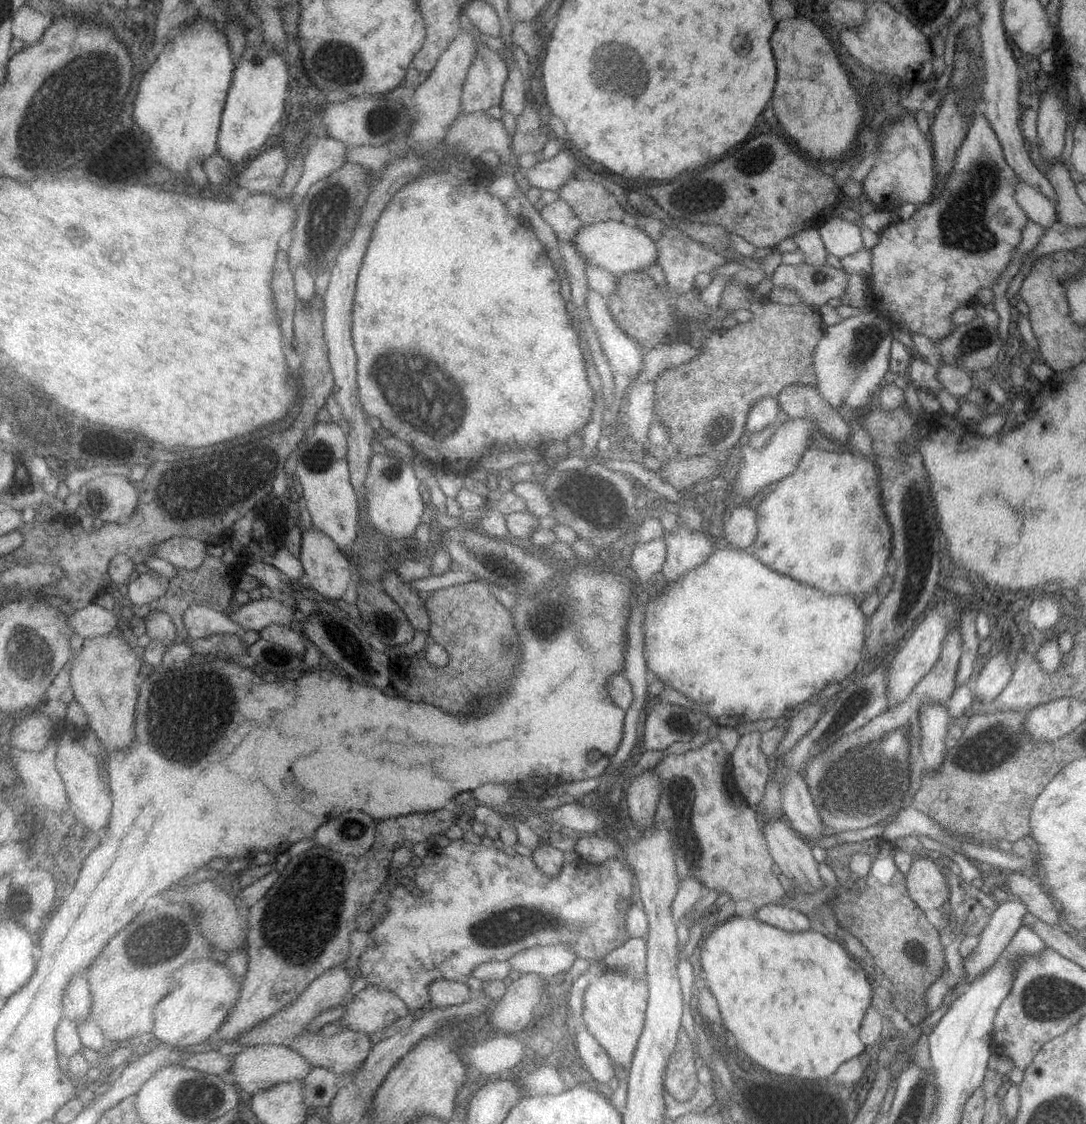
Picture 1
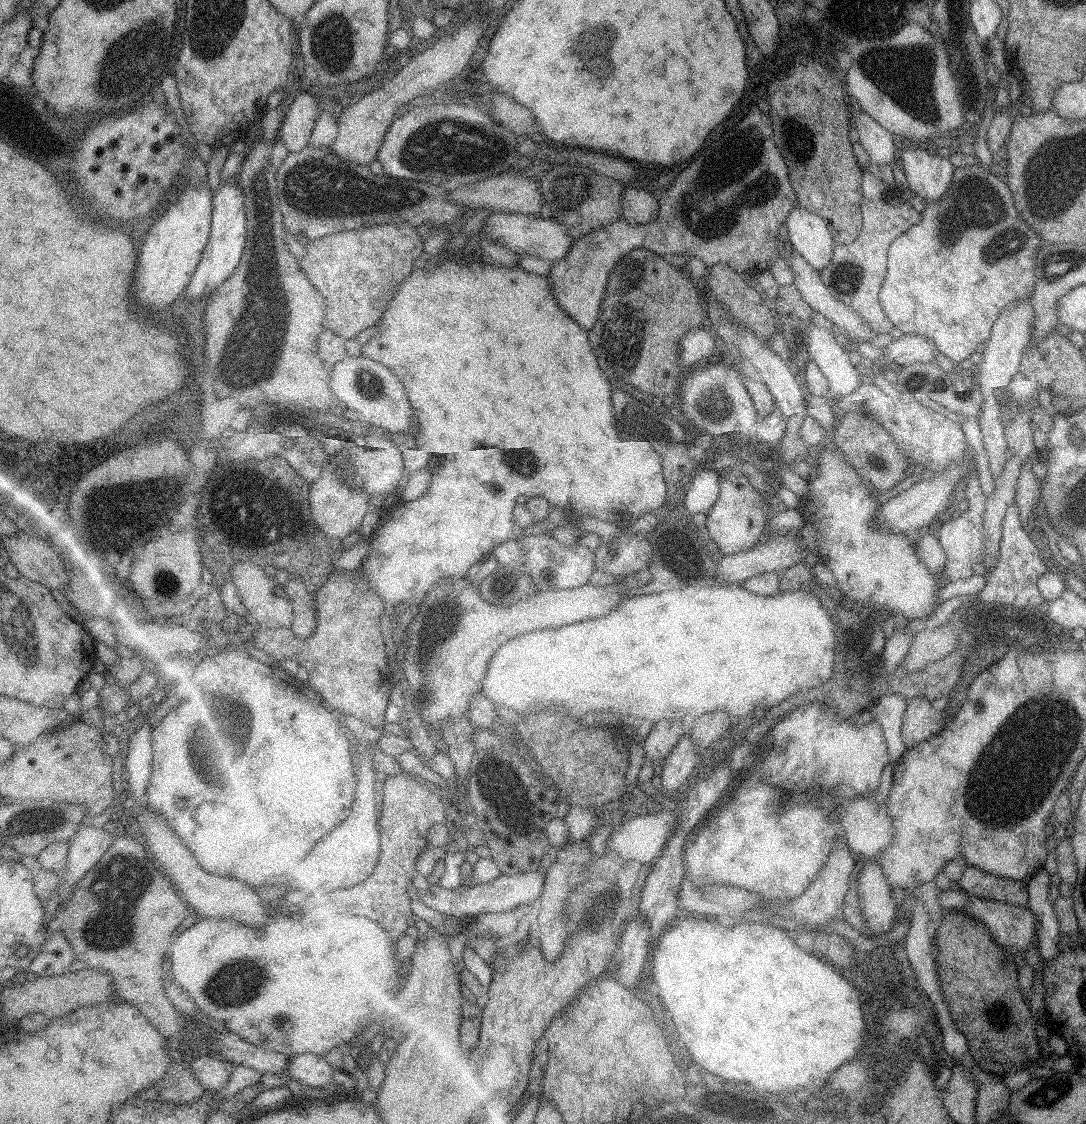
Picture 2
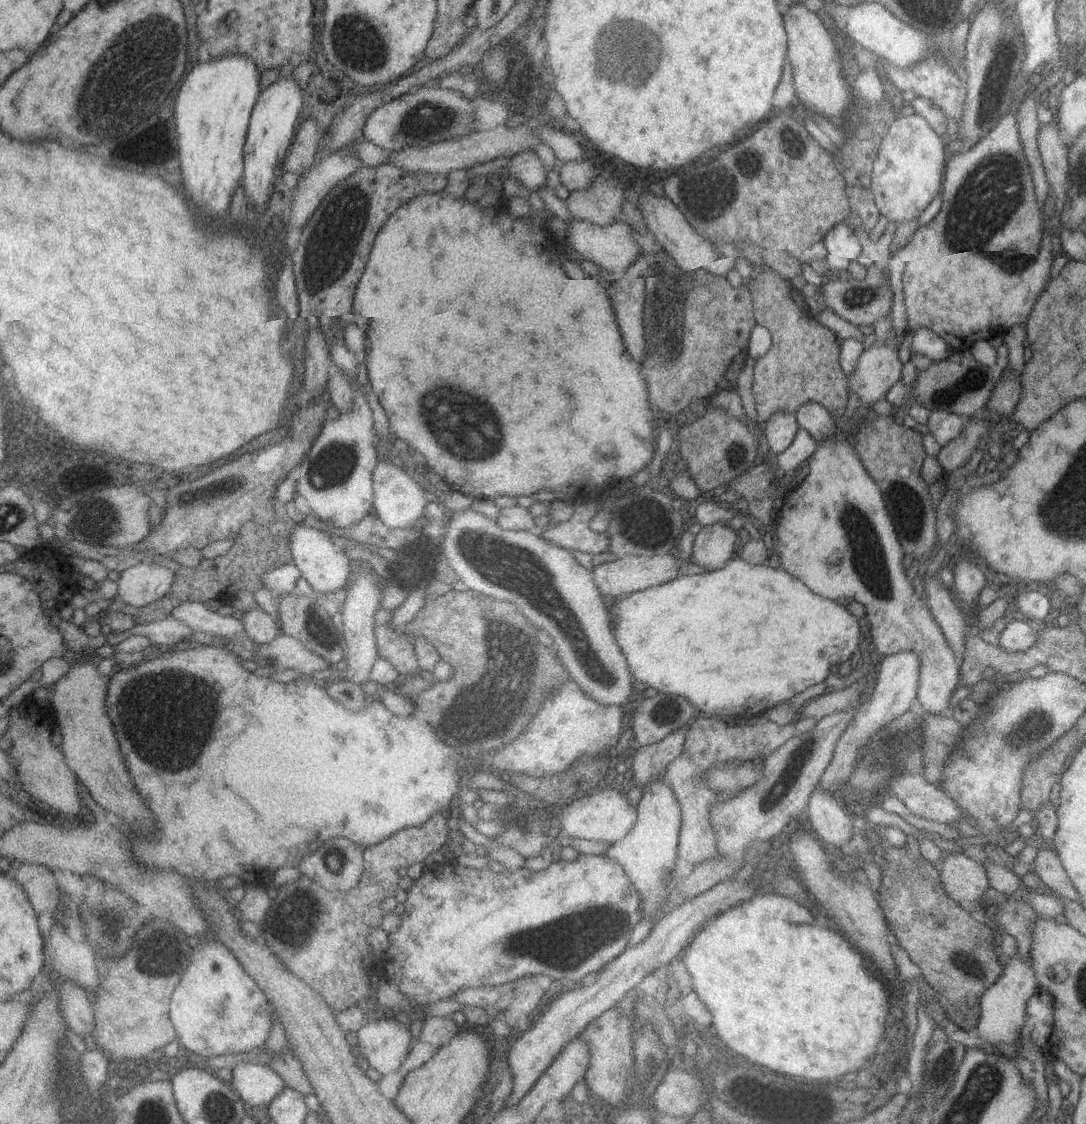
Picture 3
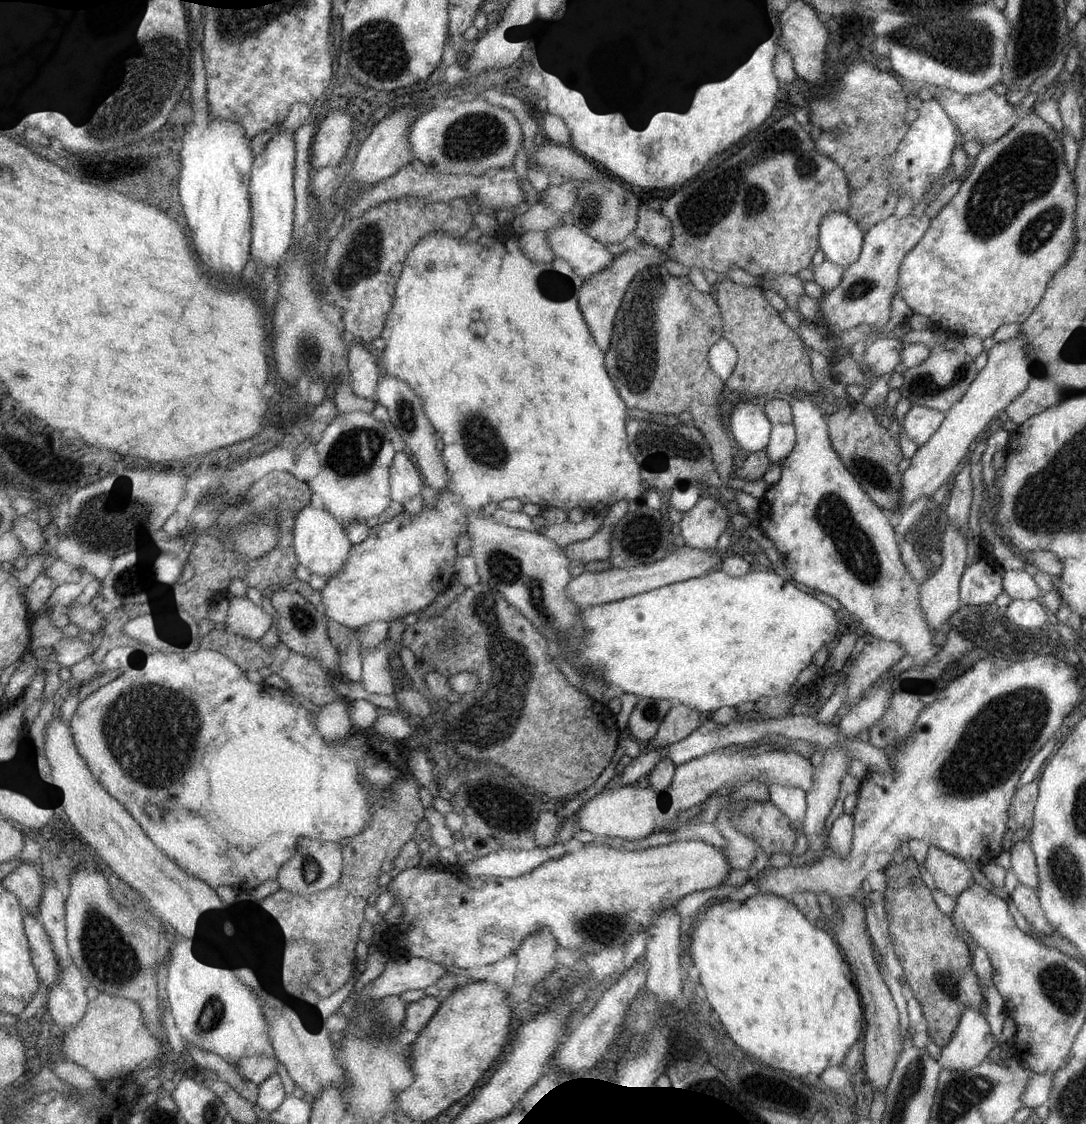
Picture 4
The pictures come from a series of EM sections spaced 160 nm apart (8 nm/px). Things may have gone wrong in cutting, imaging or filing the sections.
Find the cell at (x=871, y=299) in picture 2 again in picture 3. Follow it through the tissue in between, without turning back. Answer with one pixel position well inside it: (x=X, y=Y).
(x=860, y=304)

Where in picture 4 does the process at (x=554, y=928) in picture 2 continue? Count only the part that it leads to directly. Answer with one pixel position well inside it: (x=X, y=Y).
(x=535, y=955)

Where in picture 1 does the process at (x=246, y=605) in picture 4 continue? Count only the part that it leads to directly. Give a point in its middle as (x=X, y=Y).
(x=292, y=639)

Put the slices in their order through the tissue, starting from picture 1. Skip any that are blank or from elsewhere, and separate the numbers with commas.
1, 3, 4, 2

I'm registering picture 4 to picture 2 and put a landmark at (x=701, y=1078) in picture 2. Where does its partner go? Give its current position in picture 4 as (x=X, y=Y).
(x=733, y=1058)

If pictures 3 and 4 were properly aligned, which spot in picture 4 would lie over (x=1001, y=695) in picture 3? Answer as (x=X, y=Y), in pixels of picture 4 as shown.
(x=998, y=676)

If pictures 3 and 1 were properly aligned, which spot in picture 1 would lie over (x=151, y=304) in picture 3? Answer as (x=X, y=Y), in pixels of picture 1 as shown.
(x=133, y=294)

